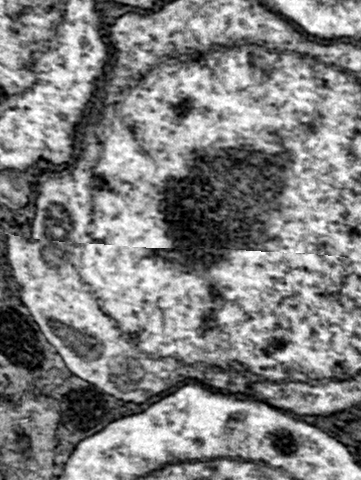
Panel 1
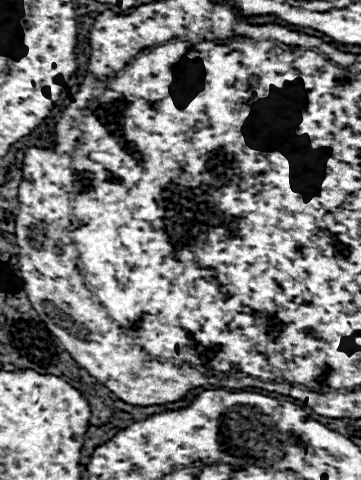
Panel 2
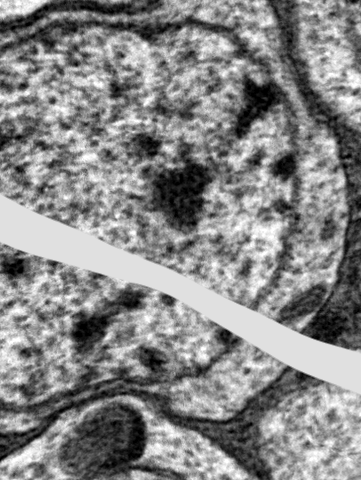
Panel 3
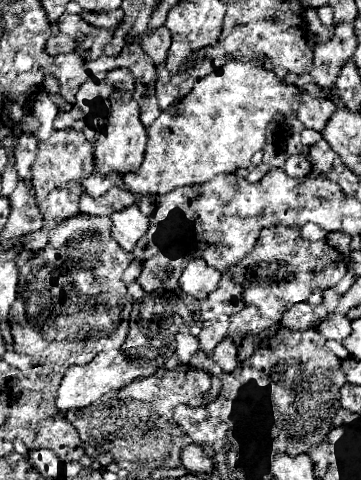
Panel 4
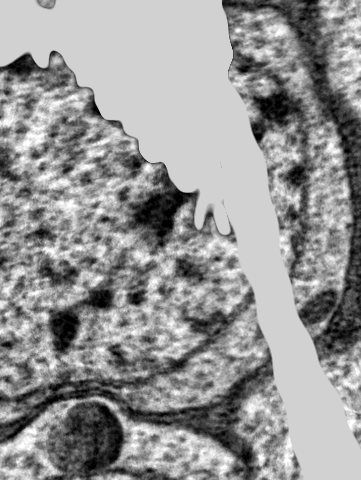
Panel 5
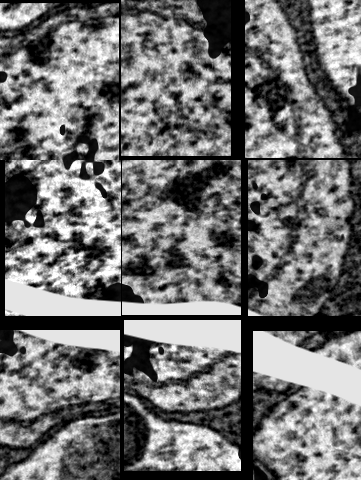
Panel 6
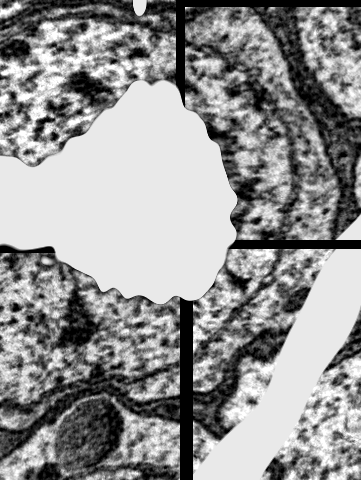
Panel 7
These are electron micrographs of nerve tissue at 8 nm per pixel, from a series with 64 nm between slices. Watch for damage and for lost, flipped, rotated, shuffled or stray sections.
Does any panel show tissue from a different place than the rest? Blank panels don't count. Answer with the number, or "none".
4

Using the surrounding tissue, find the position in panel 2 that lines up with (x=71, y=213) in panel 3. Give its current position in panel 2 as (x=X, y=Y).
(x=295, y=232)

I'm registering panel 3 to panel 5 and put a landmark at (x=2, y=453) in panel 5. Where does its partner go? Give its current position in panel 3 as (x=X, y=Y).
(x=10, y=465)

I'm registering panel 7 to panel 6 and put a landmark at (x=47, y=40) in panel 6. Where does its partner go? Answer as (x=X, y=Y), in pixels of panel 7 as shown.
(x=26, y=37)

